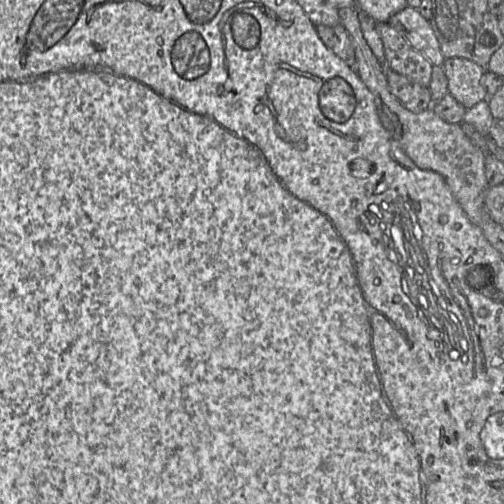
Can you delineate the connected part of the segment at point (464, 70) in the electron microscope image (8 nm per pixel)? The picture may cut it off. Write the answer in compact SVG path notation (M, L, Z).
M460 57L445 58L443 68L448 79L448 93L466 109L488 99L481 77L486 68Z

